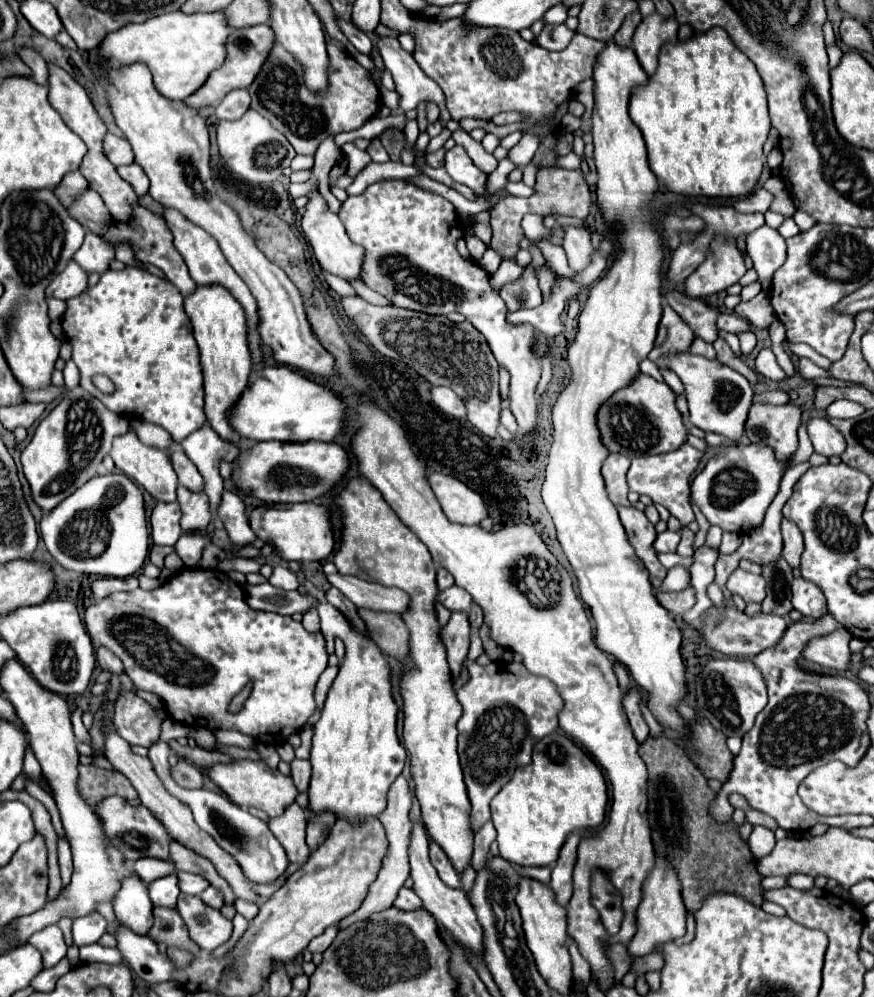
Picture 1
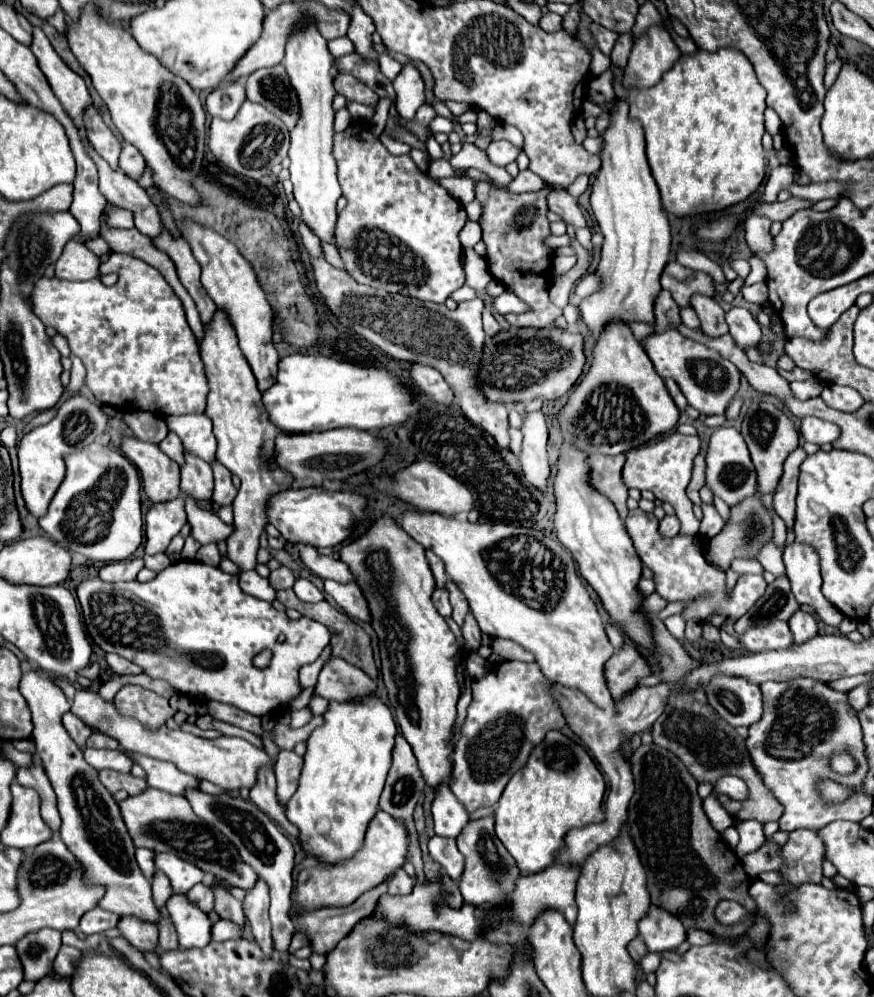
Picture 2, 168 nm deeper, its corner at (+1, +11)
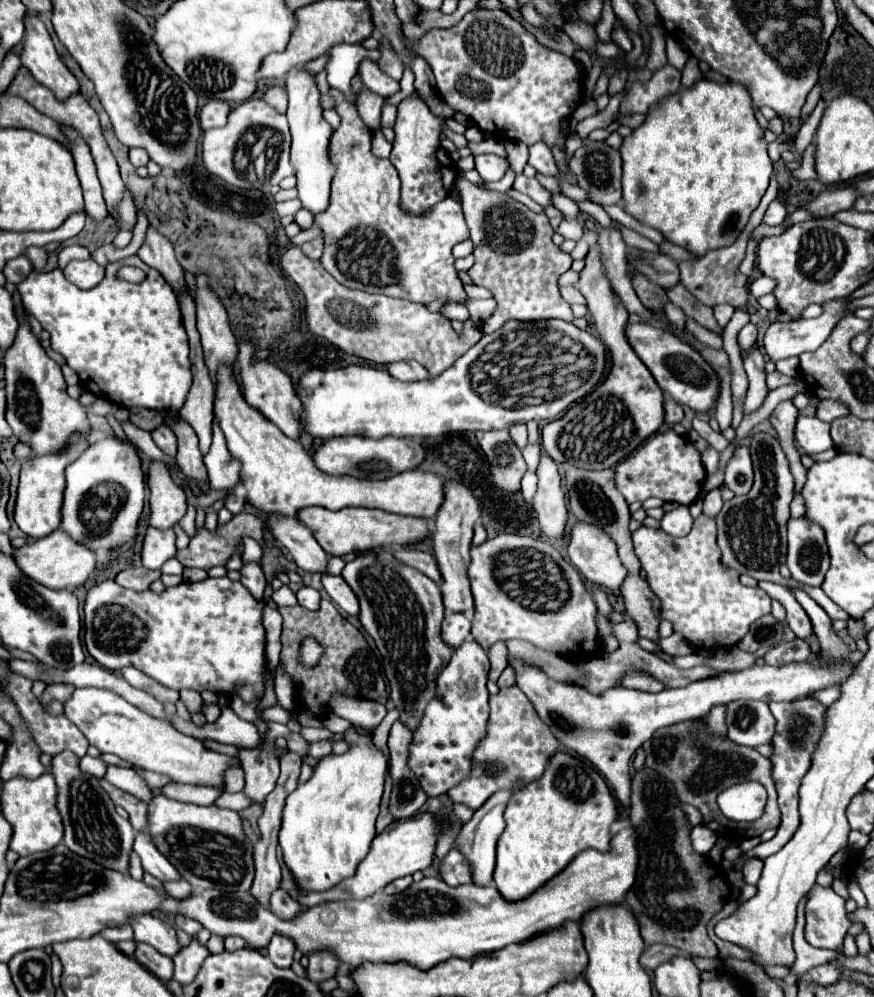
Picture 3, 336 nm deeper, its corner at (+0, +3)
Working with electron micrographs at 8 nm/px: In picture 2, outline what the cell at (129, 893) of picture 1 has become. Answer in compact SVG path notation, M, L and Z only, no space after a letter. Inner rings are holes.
M122 915L118 921L118 929L122 937L134 945L138 951L150 951L158 945L158 927L156 923L144 921L140 917Z

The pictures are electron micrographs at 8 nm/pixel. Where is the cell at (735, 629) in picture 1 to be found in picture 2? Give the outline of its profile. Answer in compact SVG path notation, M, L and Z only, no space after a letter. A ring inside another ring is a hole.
M772 621L772 625L758 625L756 629L744 631L744 635L736 635L740 645L746 651L758 653L768 649L786 649L792 645L792 635L788 623Z

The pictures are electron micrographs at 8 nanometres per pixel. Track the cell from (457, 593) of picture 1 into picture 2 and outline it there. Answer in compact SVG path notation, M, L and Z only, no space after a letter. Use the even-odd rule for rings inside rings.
M436 587L436 589L434 589L434 595L432 595L432 601L434 601L434 605L436 605L436 609L438 609L440 615L450 617L452 607L450 607L450 601L448 601L448 589Z

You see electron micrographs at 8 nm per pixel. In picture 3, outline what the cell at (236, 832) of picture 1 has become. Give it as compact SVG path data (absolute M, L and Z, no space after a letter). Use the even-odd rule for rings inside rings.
M273 937L269 947L267 947L267 957L277 965L277 967L291 967L293 963L293 953L295 945L293 941L287 941L287 937Z

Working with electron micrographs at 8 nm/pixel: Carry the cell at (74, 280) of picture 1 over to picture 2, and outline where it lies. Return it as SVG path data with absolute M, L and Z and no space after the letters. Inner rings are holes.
M70 241L56 263L56 277L68 281L88 281L98 275L98 265L100 259L84 243Z

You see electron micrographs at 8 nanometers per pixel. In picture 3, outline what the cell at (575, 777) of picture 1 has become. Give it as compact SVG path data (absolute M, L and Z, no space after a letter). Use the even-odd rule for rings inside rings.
M555 753L541 779L515 793L505 809L505 831L497 843L493 883L505 901L521 901L561 873L587 847L607 851L611 825L619 819L617 801L599 771L569 753Z

